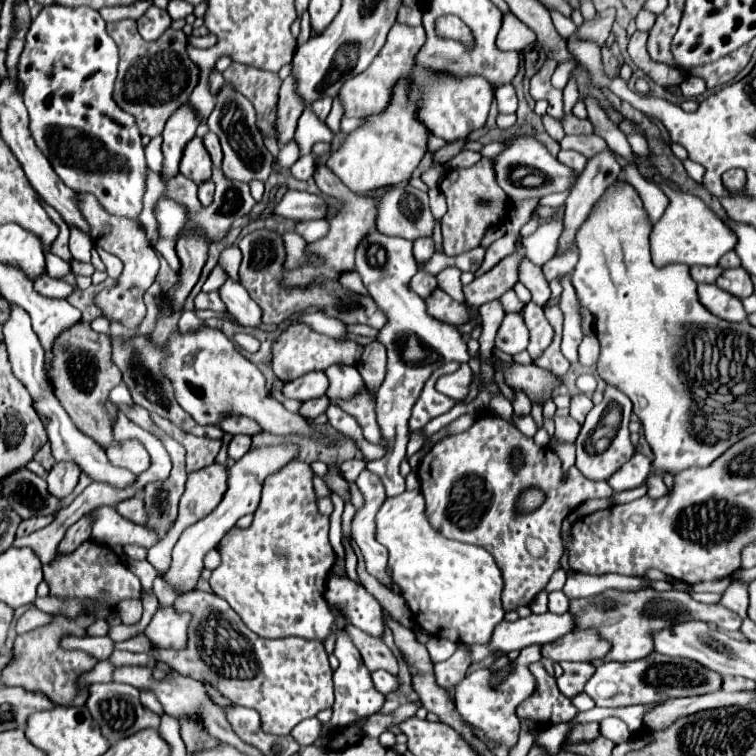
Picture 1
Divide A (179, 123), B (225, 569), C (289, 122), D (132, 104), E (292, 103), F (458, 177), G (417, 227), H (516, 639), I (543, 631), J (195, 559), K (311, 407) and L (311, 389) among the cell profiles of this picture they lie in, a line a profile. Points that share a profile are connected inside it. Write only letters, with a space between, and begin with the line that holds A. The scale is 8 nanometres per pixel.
A
B
C E
D
F
G
H I
J
K
L

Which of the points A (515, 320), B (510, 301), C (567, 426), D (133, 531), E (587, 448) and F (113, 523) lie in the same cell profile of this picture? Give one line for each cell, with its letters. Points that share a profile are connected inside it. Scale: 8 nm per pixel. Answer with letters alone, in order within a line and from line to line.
A
B
C
D F
E

